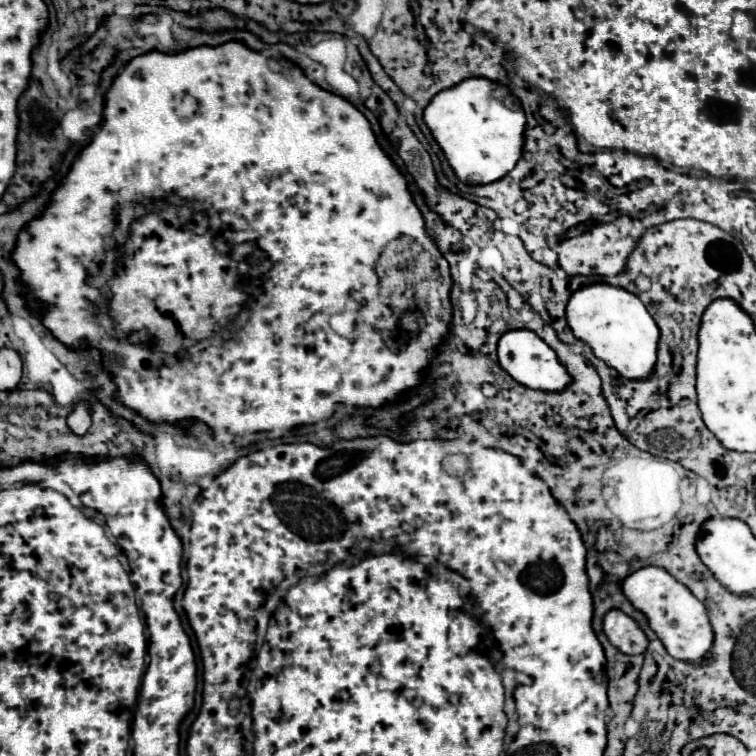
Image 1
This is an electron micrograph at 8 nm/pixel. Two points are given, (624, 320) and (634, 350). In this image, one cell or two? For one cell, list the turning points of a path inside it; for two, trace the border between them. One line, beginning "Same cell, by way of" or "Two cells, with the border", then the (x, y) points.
Same cell, by way of (632, 336)

